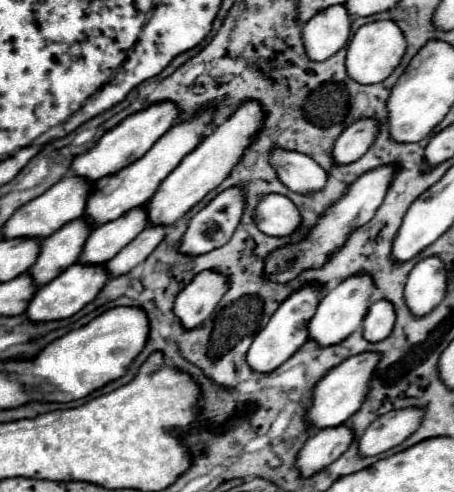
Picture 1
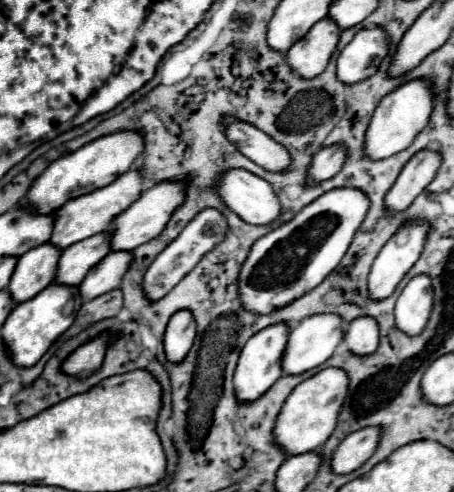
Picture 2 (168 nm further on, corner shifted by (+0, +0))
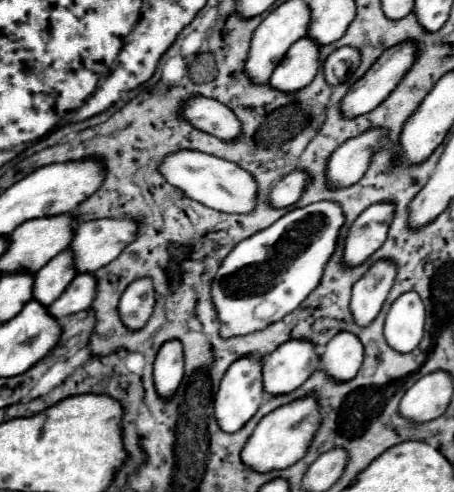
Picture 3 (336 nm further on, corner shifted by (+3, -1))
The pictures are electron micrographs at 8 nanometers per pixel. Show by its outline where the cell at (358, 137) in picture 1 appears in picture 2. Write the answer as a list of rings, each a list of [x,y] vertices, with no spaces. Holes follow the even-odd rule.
[[[340,146],[322,148],[318,154],[312,156],[312,164],[308,168],[308,178],[306,178],[308,184],[318,184],[338,174],[344,158],[346,158],[346,152]]]

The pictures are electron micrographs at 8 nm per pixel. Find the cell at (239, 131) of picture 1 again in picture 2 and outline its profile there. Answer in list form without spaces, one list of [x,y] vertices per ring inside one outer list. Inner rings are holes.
[[[158,182],[150,188],[146,188],[140,198],[136,202],[132,202],[122,214],[118,214],[114,220],[112,220],[112,226],[110,226],[110,250],[112,252],[130,252],[134,250],[136,246],[156,238],[166,222],[170,220],[170,214],[182,204],[184,200],[184,186],[182,182]]]

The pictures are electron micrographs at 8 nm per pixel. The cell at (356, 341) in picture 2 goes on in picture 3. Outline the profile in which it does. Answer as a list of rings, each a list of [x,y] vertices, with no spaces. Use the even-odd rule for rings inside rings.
[[[341,331],[335,335],[321,351],[321,359],[325,365],[325,371],[337,379],[337,381],[347,381],[353,379],[363,363],[363,343],[359,341],[357,335],[349,331]]]

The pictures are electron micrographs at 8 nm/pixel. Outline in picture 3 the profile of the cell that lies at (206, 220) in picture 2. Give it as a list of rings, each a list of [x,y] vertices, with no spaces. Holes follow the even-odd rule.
[[[151,277],[135,279],[119,301],[119,315],[129,329],[141,329],[155,307],[155,287]]]

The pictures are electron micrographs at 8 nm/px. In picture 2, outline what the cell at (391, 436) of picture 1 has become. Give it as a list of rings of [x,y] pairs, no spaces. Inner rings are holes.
[[[364,428],[346,436],[332,456],[330,470],[342,476],[360,468],[374,454],[380,442],[380,434],[380,428]]]

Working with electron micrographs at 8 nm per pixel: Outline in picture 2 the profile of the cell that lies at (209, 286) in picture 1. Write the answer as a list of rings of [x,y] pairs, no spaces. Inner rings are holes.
[[[188,310],[176,312],[170,318],[166,334],[164,334],[166,358],[174,364],[182,362],[186,358],[186,354],[190,352],[194,336],[196,336],[196,324],[194,324],[192,314]]]

